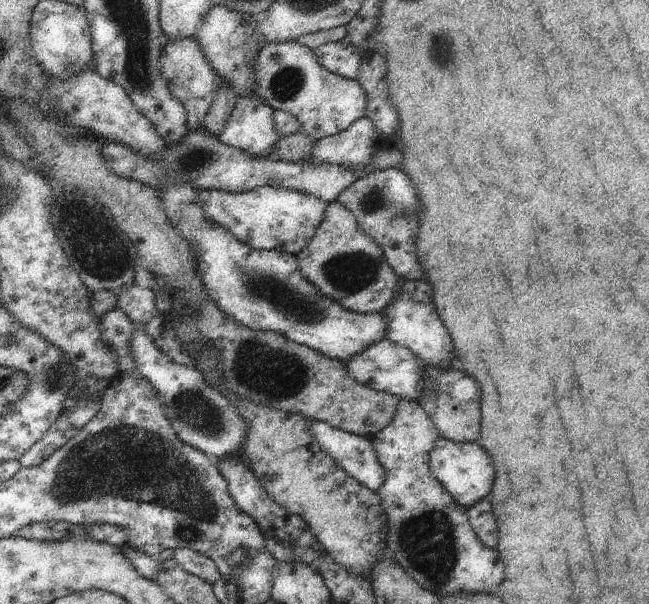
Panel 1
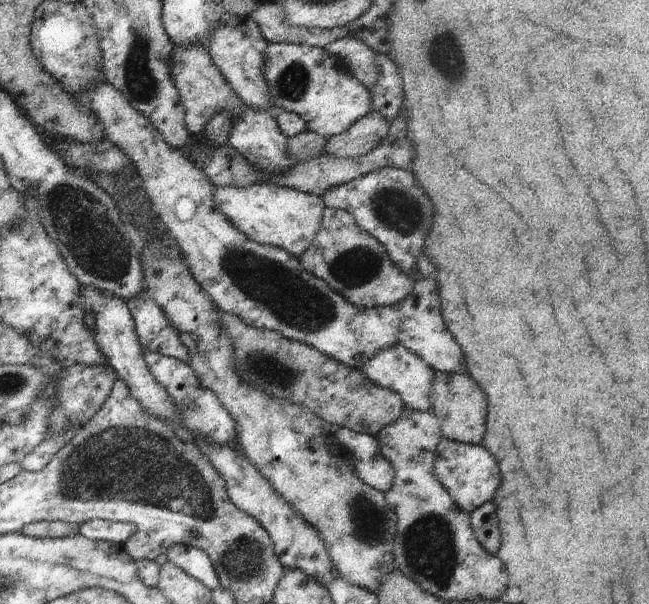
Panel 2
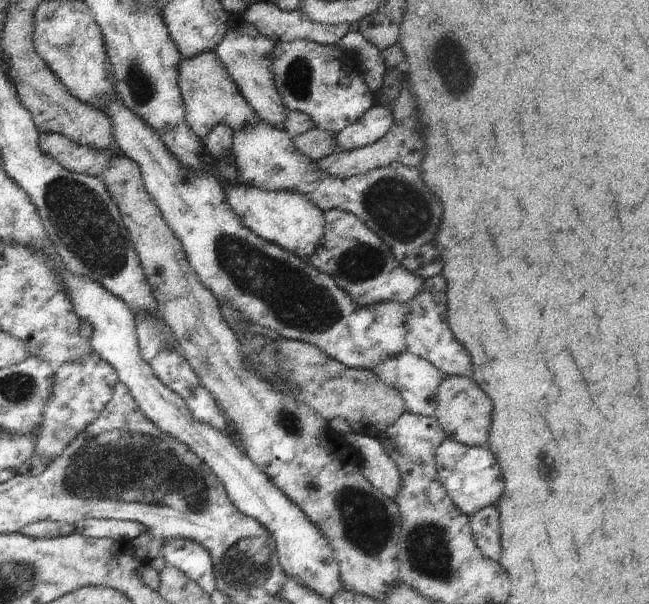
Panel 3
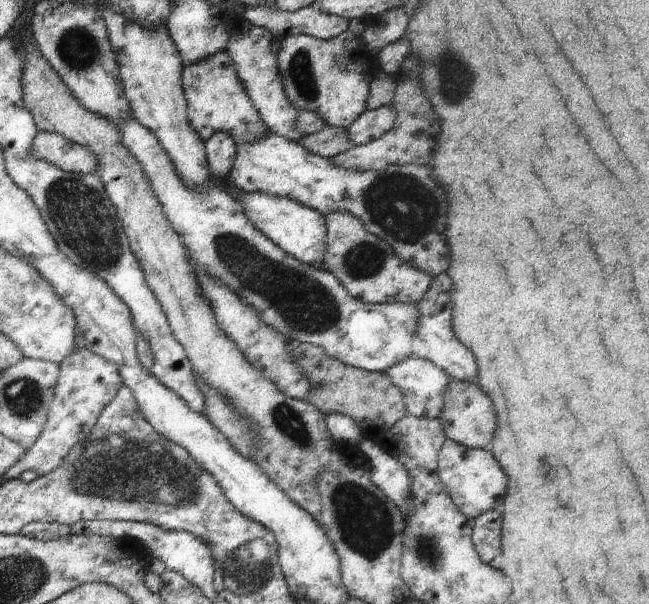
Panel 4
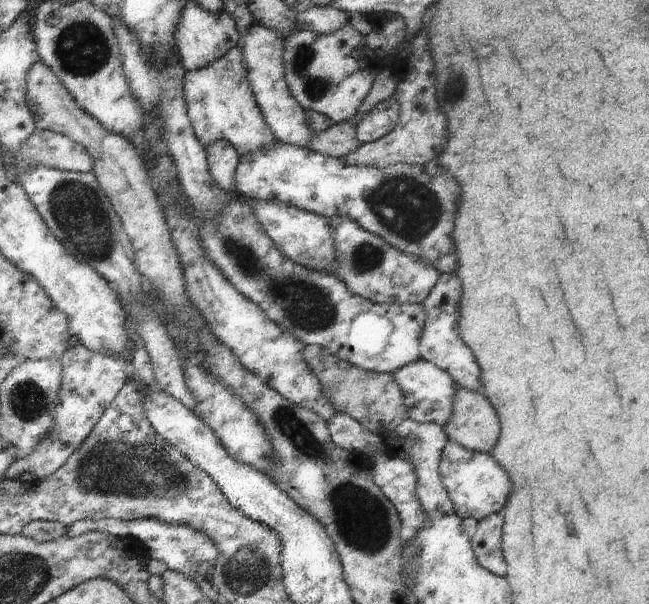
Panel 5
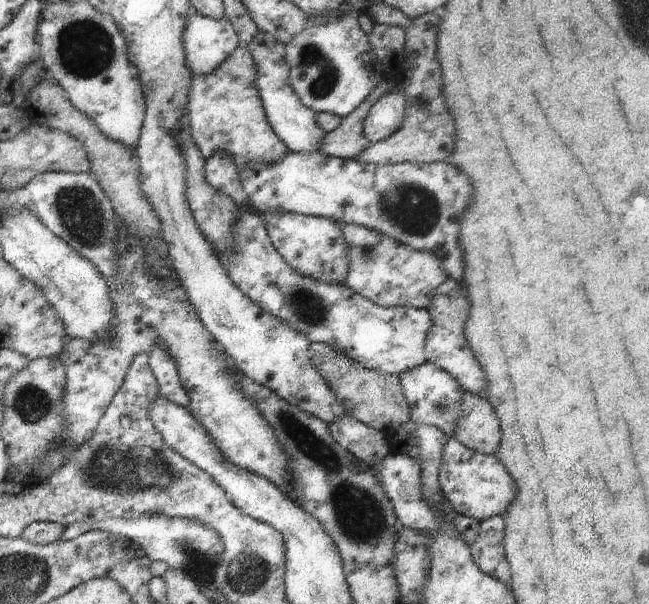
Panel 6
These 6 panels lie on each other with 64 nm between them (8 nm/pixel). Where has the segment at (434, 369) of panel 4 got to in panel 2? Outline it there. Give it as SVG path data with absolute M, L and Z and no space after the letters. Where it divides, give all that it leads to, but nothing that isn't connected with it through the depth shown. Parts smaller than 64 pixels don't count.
M397 344L395 348L384 348L383 352L379 352L377 356L373 356L371 360L367 360L367 364L363 364L362 370L363 374L369 380L373 380L375 384L379 384L383 388L394 389L395 392L401 394L406 407L411 407L419 412L433 410L431 395L435 388L436 371L421 356L417 356L402 344Z

